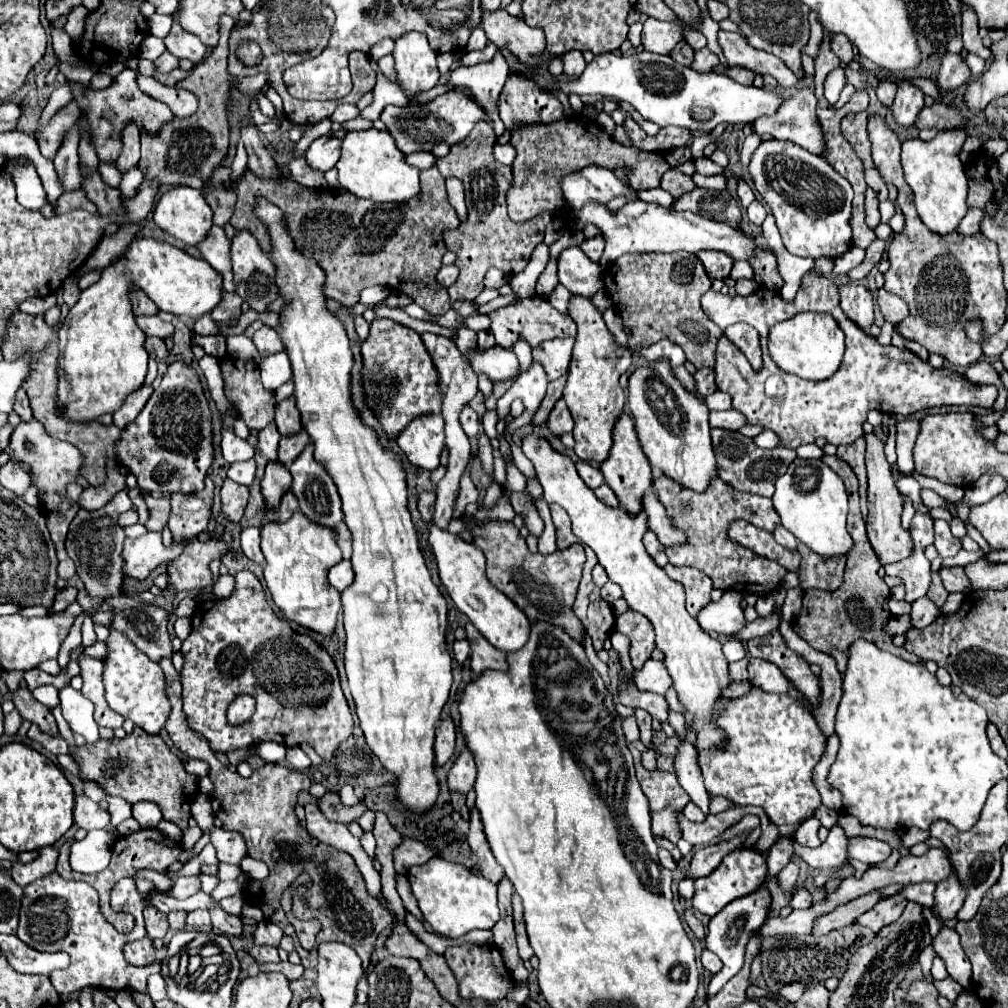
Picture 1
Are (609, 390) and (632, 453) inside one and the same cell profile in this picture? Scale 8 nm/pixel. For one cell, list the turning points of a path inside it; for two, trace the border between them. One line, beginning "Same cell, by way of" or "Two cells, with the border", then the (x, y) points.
Two cells, with the border (601, 464), (603, 461), (606, 461), (606, 458), (609, 458), (609, 453), (613, 446), (614, 426), (618, 418), (626, 410)

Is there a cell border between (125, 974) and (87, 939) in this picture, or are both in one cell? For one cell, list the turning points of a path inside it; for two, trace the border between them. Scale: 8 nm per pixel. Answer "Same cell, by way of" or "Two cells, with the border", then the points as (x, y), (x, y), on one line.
Same cell, by way of (108, 958)

